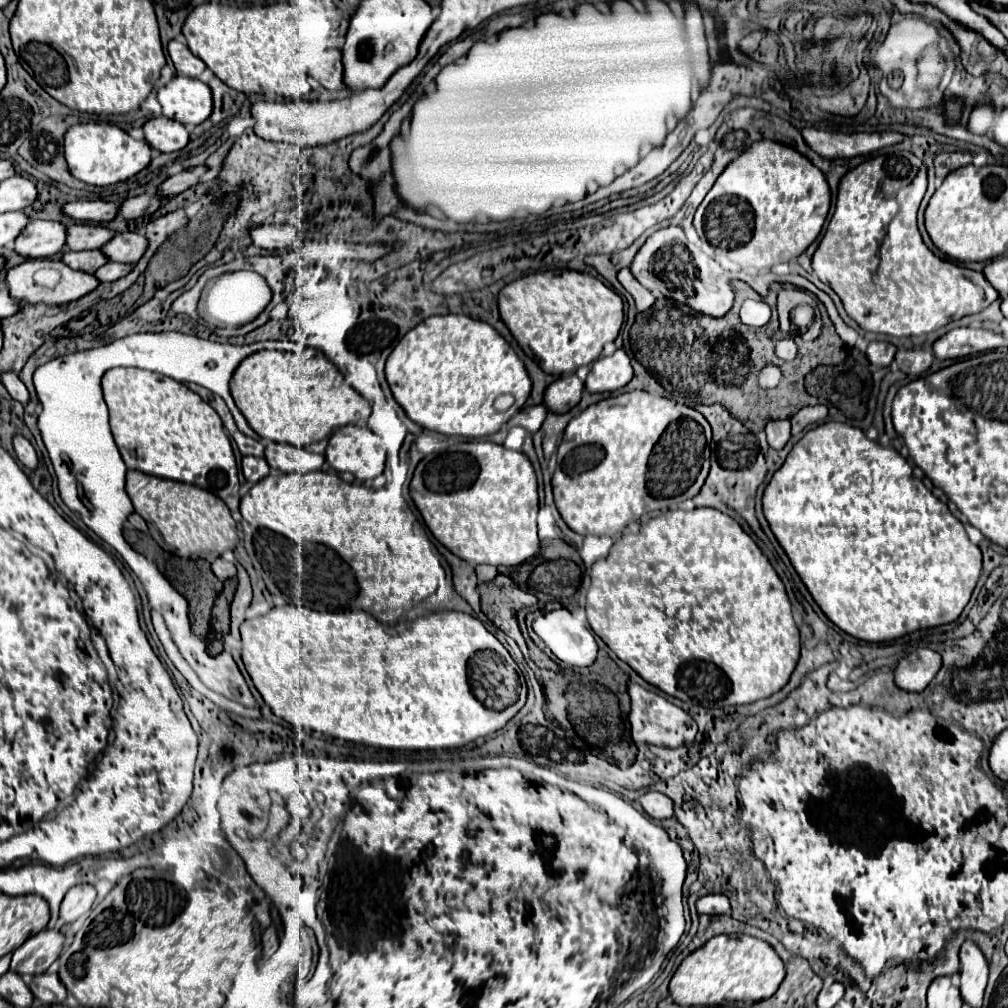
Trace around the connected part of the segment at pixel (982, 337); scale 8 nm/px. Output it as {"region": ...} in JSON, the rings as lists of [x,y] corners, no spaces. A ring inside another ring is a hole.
{"region":[[[955,328],[933,344],[933,352],[939,360],[947,360],[947,358],[953,360],[953,358],[965,358],[971,354],[987,352],[1005,344],[1007,340],[1001,334],[989,332],[989,330]]]}

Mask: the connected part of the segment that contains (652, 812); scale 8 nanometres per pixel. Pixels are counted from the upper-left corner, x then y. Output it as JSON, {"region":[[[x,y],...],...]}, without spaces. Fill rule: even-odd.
{"region":[[[647,792],[639,798],[639,804],[651,818],[671,818],[673,816],[673,804],[671,798],[661,792]]]}

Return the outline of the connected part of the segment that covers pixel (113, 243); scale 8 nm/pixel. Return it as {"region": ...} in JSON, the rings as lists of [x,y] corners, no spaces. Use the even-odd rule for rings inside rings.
{"region":[[[121,232],[101,248],[109,260],[137,262],[147,250],[147,236],[137,232]]]}

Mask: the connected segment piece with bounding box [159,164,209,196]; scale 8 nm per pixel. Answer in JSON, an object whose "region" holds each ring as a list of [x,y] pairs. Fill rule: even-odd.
{"region":[[[205,164],[195,166],[195,168],[185,168],[185,170],[181,170],[179,174],[167,178],[167,180],[159,186],[159,194],[163,194],[163,196],[175,196],[175,194],[179,194],[179,192],[183,192],[183,190],[195,186],[207,170],[209,170],[209,168],[207,168]]]}

